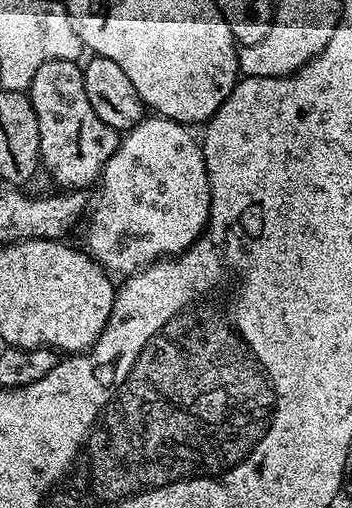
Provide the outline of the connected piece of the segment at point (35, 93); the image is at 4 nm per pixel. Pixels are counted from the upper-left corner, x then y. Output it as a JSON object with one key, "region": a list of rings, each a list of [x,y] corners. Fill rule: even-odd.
{"region":[[[48,60],[48,64],[43,64],[36,76],[32,76],[28,91],[40,128],[41,169],[50,173],[51,180],[58,185],[55,187],[70,192],[86,188],[82,186],[93,187],[101,179],[104,164],[108,164],[120,141],[119,131],[104,124],[92,109],[82,72],[83,67],[78,62]]]}

